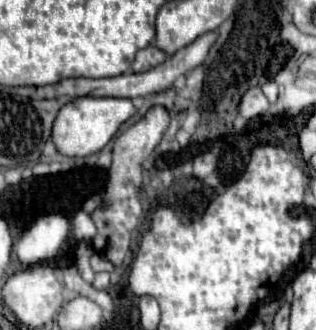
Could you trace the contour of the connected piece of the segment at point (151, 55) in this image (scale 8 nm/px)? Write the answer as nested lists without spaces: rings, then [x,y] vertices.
[[[148,45],[146,49],[140,49],[140,51],[136,53],[136,59],[134,59],[134,63],[132,63],[132,71],[136,71],[136,73],[146,71],[146,69],[150,69],[150,67],[160,65],[162,61],[166,61],[166,57],[168,57],[168,55],[166,55],[162,49],[158,49],[156,45]]]

